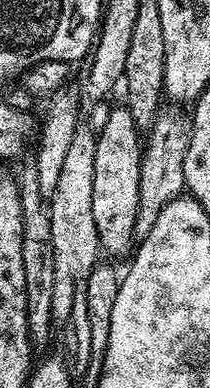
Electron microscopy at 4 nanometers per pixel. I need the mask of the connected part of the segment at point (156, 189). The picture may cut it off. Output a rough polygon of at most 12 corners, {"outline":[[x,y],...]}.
{"outline":[[161,119],[143,149],[133,231],[184,192],[189,129]]}

